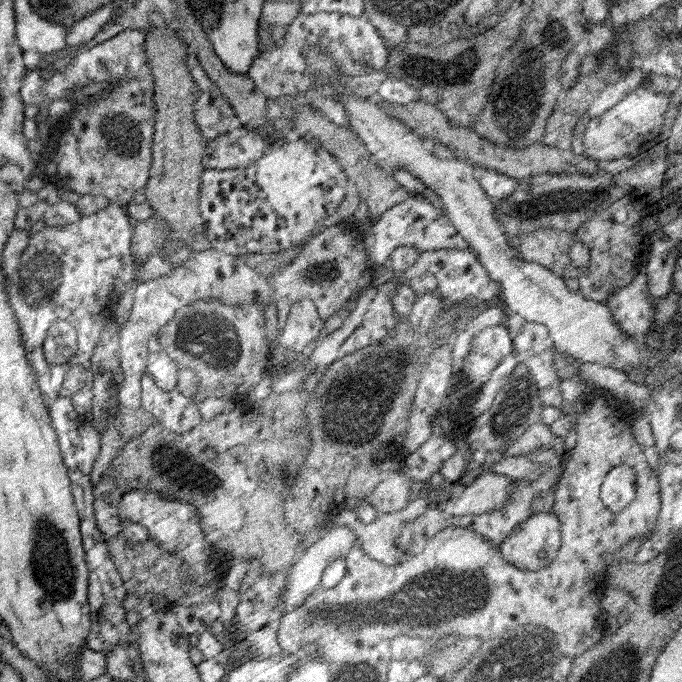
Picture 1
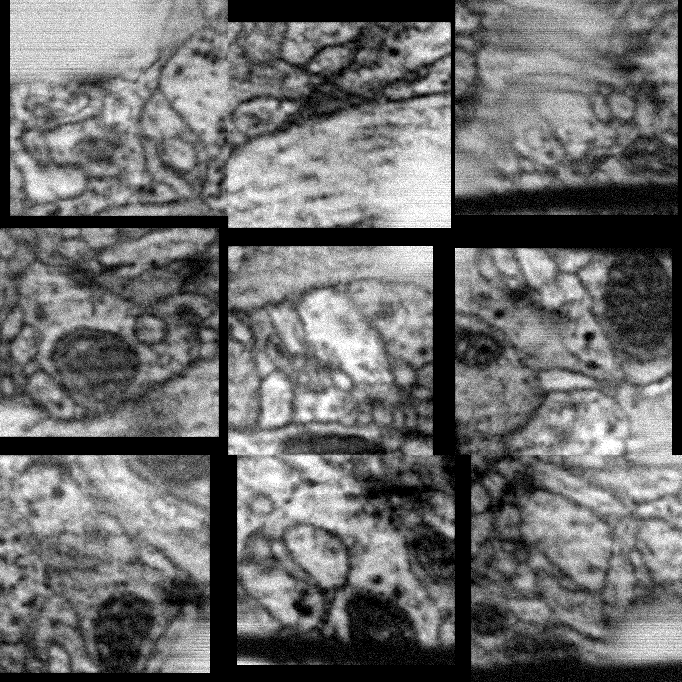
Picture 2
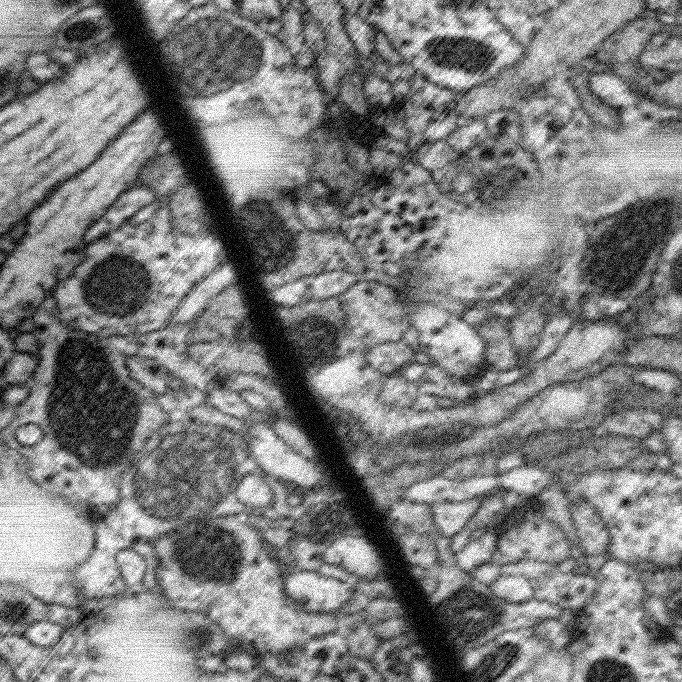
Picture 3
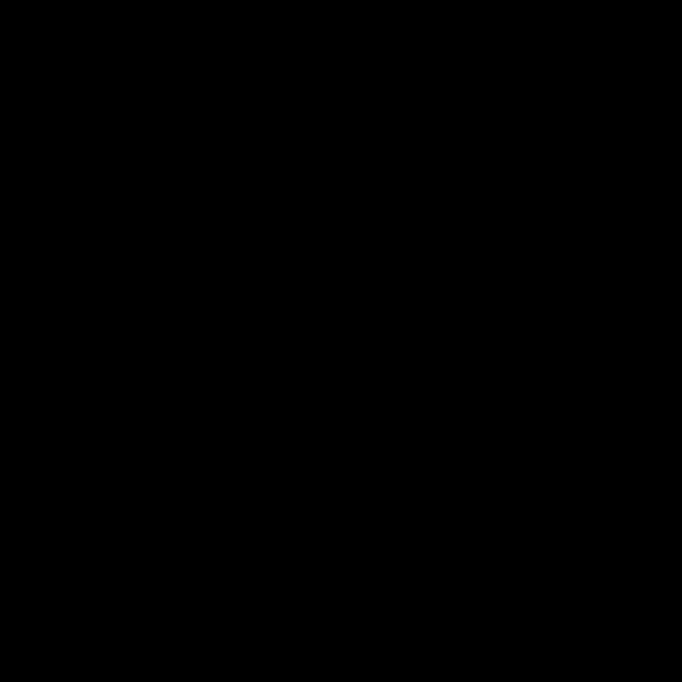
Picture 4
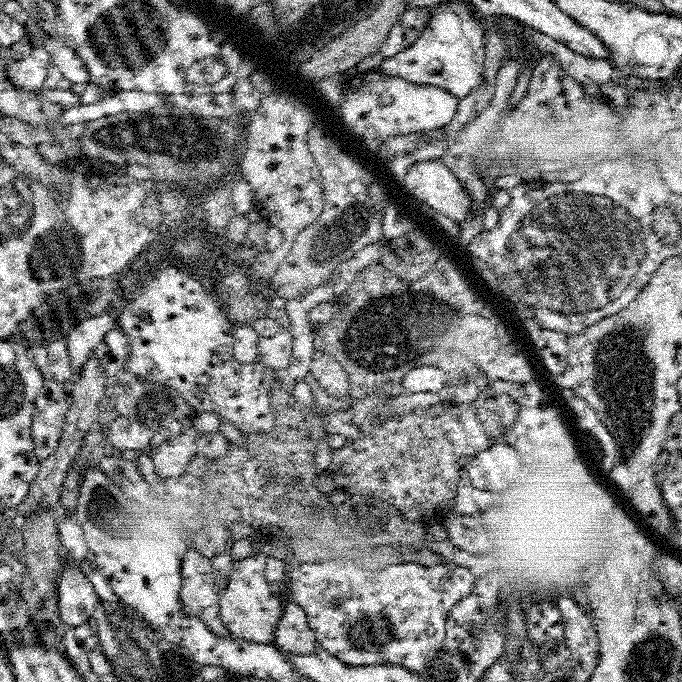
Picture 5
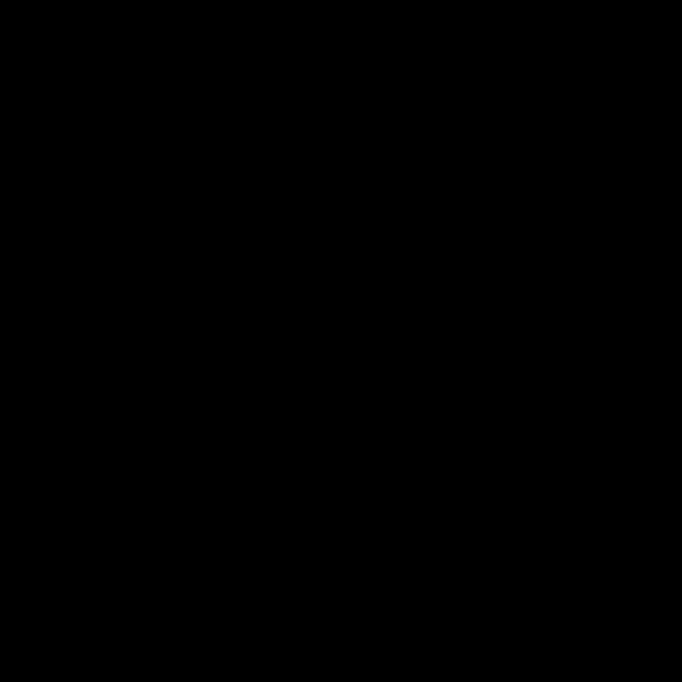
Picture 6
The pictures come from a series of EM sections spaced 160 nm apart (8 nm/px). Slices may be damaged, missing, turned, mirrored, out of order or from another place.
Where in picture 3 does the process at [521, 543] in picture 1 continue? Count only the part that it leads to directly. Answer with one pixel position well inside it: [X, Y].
[315, 593]

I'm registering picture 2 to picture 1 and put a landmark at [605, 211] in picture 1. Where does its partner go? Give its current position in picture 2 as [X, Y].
[657, 551]

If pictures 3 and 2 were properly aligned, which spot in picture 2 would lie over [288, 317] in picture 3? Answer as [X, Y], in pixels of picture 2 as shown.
[123, 539]

